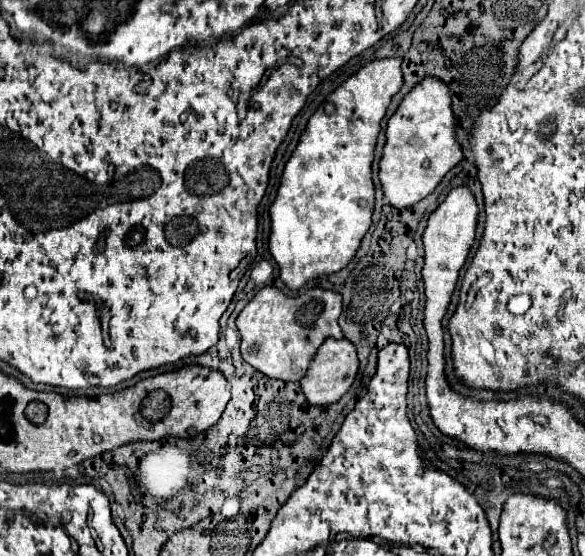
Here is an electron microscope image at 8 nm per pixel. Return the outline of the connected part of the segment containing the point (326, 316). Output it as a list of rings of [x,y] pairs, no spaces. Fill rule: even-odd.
[[[276,286],[262,288],[240,312],[236,326],[242,338],[242,358],[268,378],[300,382],[326,338],[342,338],[338,316],[342,298],[338,292],[312,288],[300,296],[286,296]]]

